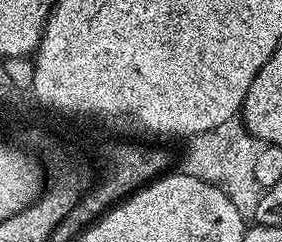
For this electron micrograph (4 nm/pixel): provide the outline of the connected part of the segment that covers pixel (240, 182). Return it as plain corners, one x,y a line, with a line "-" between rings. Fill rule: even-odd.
238,118
225,121
225,125
217,125
217,129
209,129
200,135
190,136
187,152
183,155
182,174
197,177
197,181
205,181
211,187
221,189
233,205
245,217
254,216
261,188
253,168
257,166
257,153
261,146
258,139
248,131

